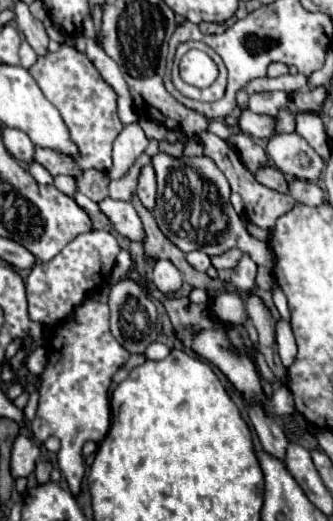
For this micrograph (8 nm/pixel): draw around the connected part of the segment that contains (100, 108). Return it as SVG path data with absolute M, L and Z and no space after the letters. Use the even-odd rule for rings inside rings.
M63 43L57 51L49 51L37 57L37 63L29 67L29 73L41 87L43 95L59 109L65 125L69 127L69 137L77 145L79 155L65 155L55 149L35 147L33 161L43 165L53 177L71 175L79 177L89 169L109 171L111 169L111 147L115 137L121 133L123 125L117 117L117 93L111 85L107 85L97 71L97 67L89 61L85 53L75 49L73 45Z

